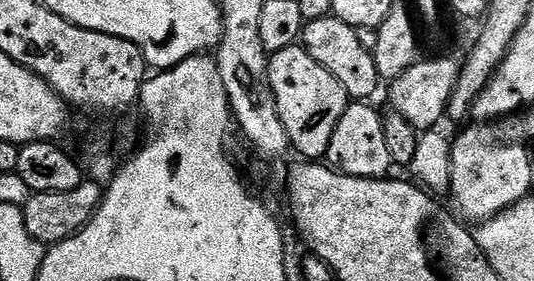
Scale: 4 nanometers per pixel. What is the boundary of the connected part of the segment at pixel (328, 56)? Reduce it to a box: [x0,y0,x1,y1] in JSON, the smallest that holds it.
[300,16,383,103]

